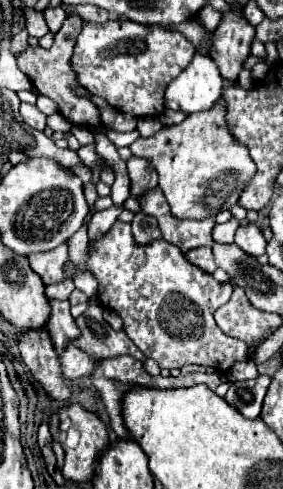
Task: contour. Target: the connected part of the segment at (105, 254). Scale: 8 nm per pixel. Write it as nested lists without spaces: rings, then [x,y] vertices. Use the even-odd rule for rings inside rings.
[[[116,221],[114,227],[98,241],[90,241],[88,251],[88,269],[96,275],[98,287],[98,301],[104,307],[116,311],[124,321],[124,331],[132,339],[132,343],[150,359],[154,359],[160,369],[180,369],[184,365],[208,365],[226,373],[234,363],[250,359],[248,351],[250,345],[238,339],[232,339],[220,331],[214,321],[214,311],[224,305],[232,295],[230,283],[218,283],[212,275],[202,271],[200,267],[192,265],[178,247],[158,239],[150,243],[150,247],[138,247],[134,237],[130,235],[130,225]]]

